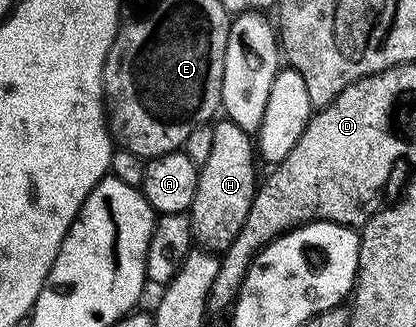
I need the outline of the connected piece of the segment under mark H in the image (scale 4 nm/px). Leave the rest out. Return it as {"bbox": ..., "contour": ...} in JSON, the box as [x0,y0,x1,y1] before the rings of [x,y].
{"bbox":[190,118,258,254],"contour":[[[220,118],[212,124],[214,142],[210,142],[210,154],[206,162],[199,165],[198,190],[190,209],[192,217],[192,239],[201,249],[223,254],[238,238],[246,214],[258,191],[256,164],[258,154],[254,149],[253,133],[242,130],[234,121]]]}

